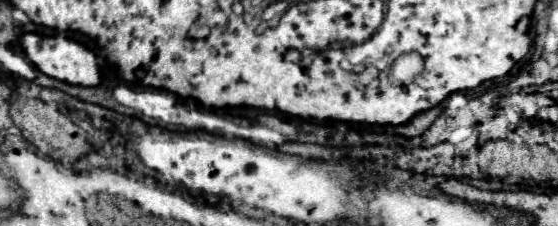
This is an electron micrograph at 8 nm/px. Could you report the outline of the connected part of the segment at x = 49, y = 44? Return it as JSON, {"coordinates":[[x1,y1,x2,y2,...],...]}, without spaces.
{"coordinates":[[25,33,21,37,21,45,25,49,25,55,29,61,43,71,45,75,65,81,69,85,81,85,81,87,95,87,101,81,101,67,99,67,99,57,87,49,85,45,65,37,65,35,35,35,35,33]]}

